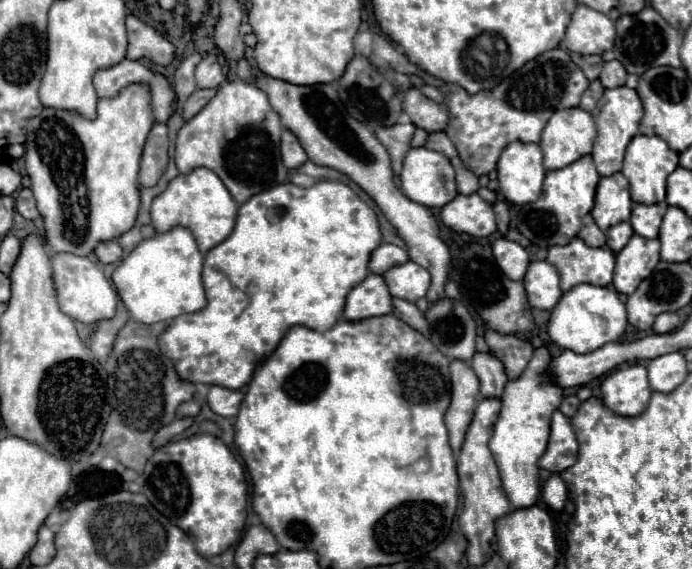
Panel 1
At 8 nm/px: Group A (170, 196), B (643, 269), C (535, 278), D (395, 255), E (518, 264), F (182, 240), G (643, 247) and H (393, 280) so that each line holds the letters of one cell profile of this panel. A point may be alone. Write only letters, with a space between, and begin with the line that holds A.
A
B G
C
D
E
F
H

